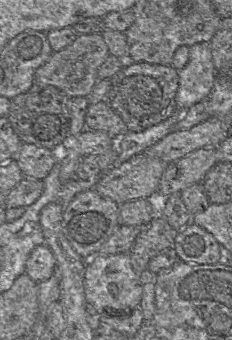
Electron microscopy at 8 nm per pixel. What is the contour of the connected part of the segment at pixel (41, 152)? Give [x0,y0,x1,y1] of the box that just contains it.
[16,143,56,180]

